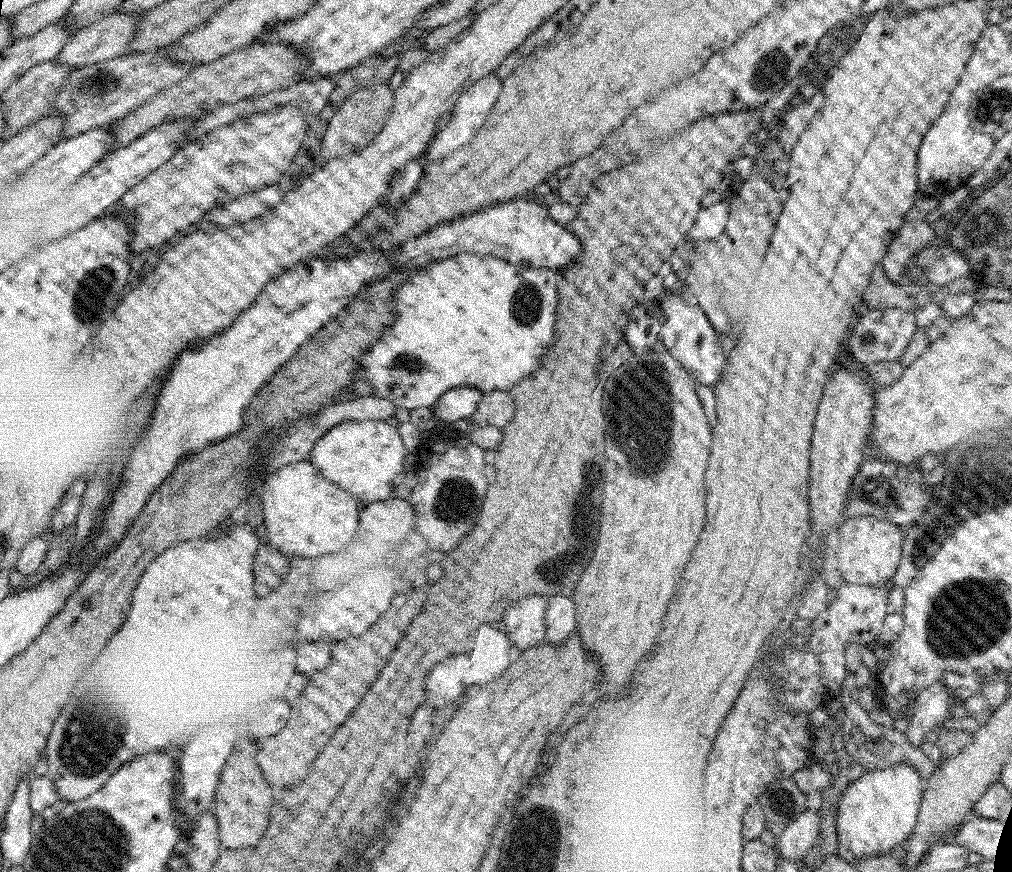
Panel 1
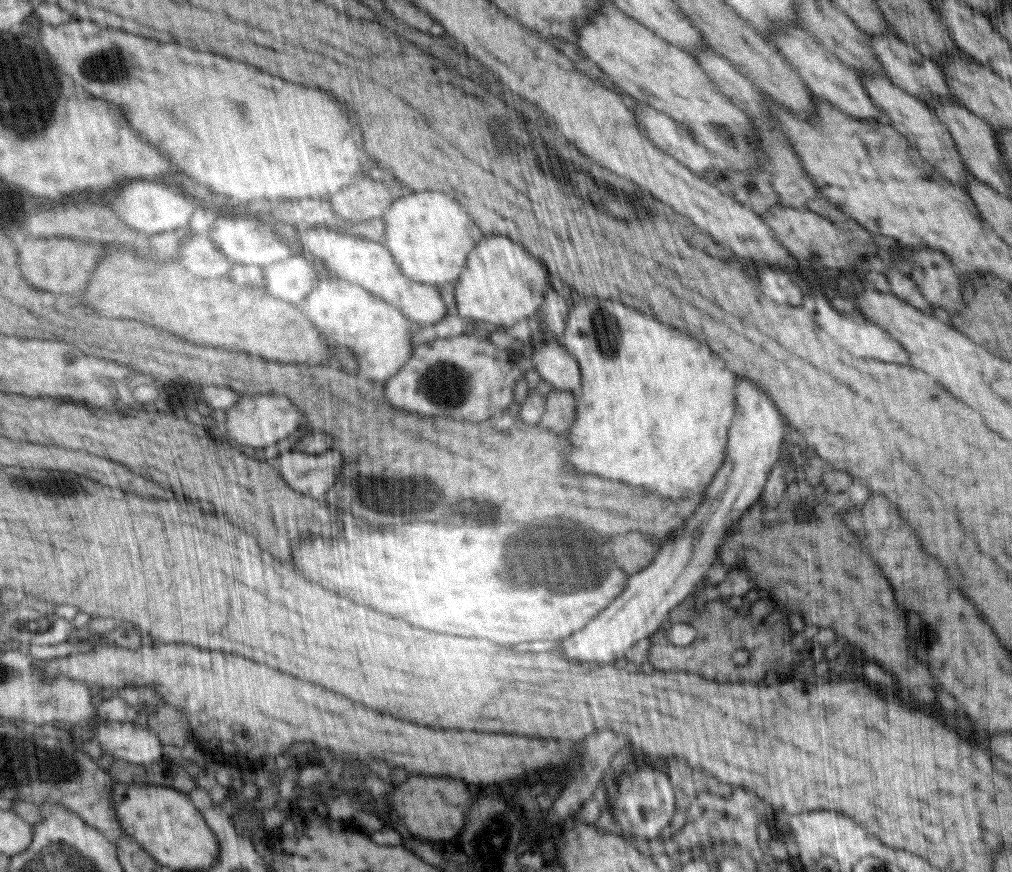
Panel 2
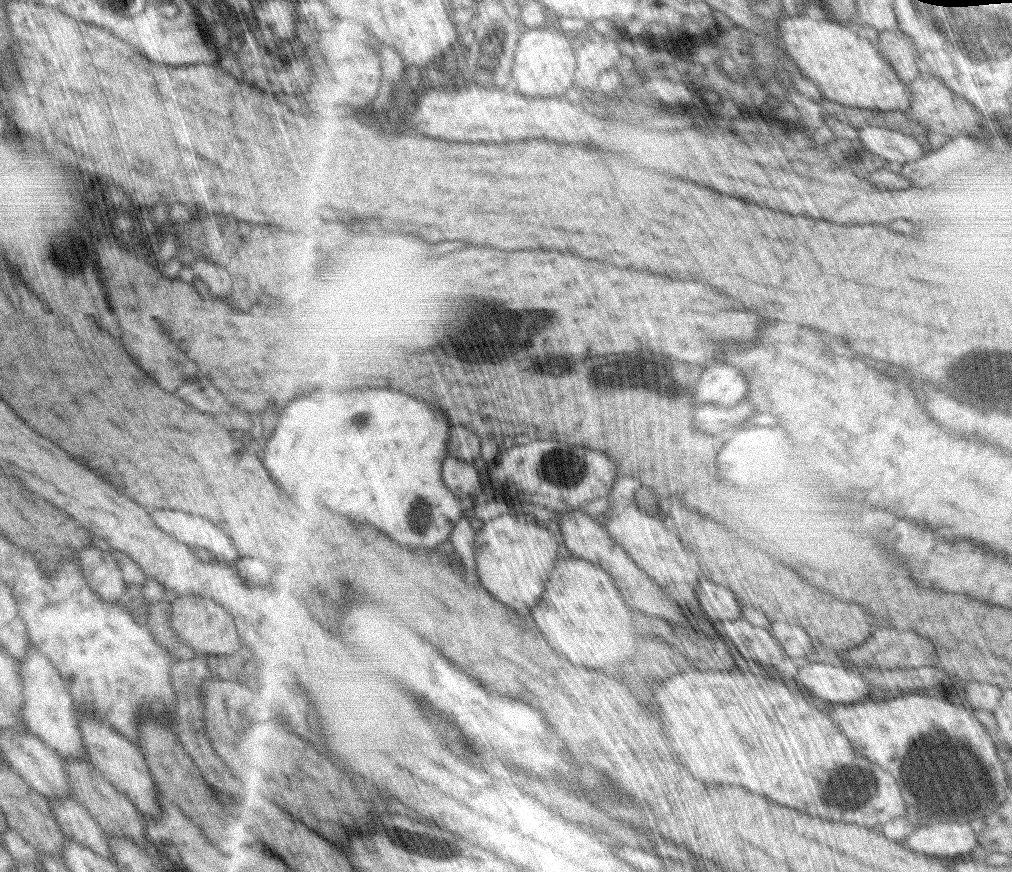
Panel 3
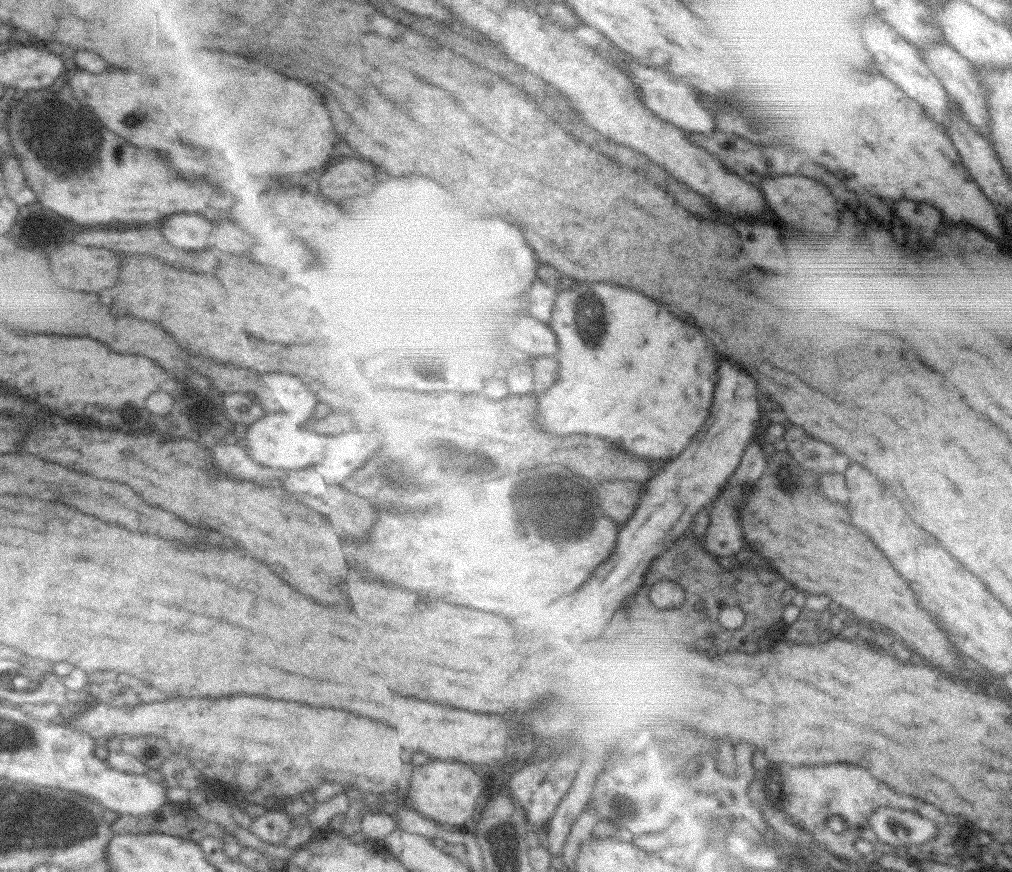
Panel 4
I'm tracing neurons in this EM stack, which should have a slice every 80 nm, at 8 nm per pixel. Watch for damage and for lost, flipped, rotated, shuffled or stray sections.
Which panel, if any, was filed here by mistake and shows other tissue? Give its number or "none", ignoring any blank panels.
none

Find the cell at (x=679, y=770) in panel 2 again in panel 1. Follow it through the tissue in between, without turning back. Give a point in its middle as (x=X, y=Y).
(x=880, y=291)

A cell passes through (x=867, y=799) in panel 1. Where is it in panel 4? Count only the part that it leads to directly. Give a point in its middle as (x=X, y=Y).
(x=167, y=871)

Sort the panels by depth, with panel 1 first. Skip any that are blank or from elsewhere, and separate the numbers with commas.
1, 3, 2, 4

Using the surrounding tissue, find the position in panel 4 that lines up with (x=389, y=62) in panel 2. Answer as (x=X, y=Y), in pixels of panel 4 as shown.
(x=377, y=44)

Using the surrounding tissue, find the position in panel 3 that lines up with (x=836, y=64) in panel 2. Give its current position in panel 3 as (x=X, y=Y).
(x=124, y=791)

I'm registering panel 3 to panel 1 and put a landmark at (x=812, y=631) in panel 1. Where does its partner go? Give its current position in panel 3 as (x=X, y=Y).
(x=632, y=112)

